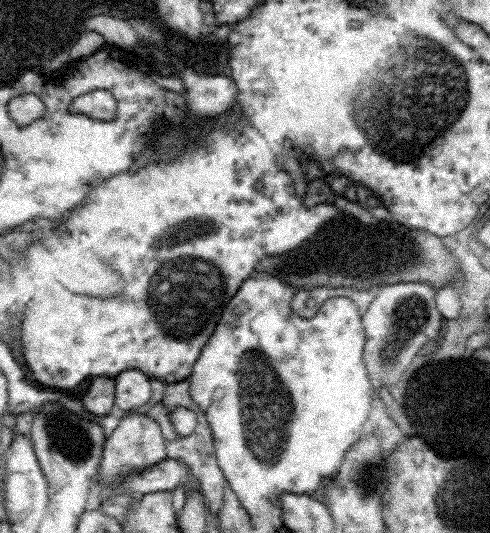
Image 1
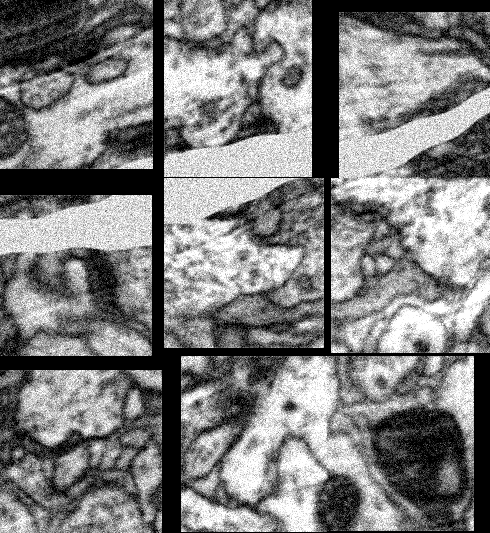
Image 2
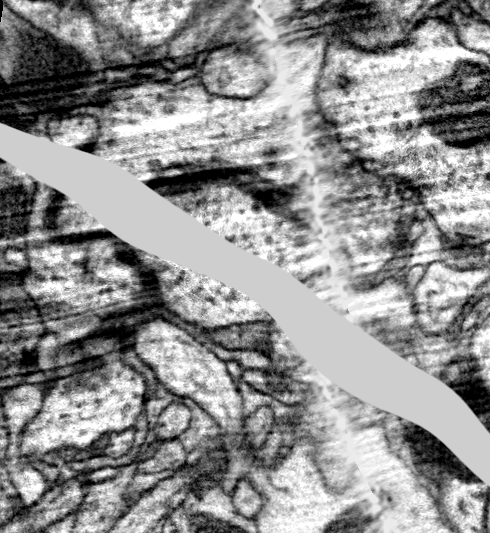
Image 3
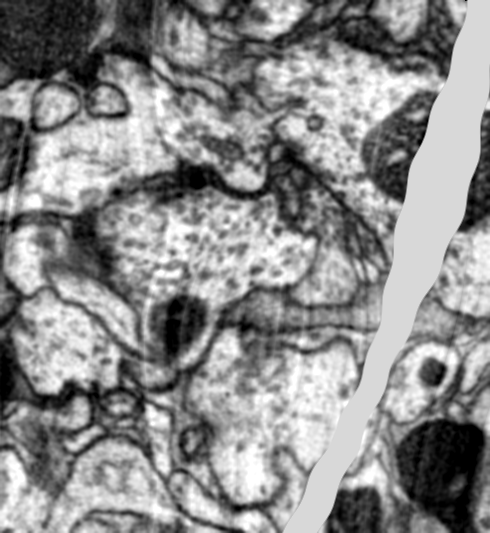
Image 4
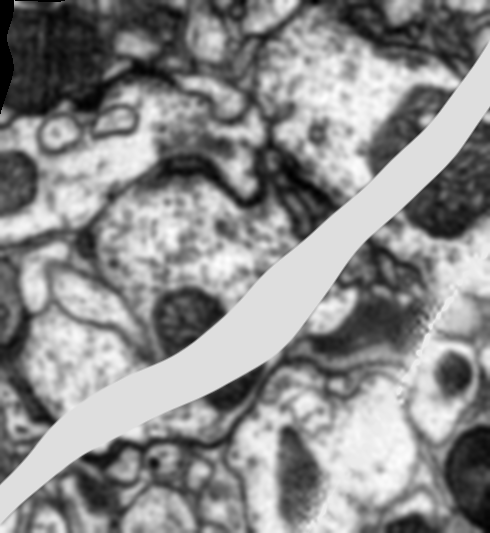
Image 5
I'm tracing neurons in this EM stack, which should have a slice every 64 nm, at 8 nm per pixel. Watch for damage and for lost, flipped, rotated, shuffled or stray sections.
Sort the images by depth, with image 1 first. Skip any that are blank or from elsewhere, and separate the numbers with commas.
1, 5, 4, 2, 3

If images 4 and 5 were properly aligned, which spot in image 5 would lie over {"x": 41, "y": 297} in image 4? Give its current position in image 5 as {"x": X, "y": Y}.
{"x": 53, "y": 315}

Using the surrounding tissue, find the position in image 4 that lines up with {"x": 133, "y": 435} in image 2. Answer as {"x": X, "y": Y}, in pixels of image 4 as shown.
{"x": 132, "y": 399}

